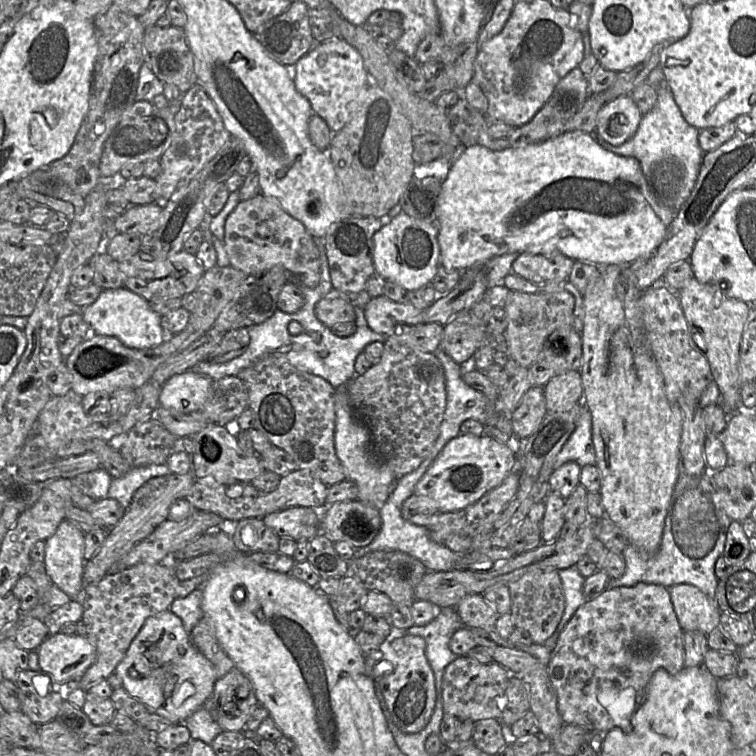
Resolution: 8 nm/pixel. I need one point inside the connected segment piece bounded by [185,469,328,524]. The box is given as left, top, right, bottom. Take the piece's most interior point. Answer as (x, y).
(300, 488)

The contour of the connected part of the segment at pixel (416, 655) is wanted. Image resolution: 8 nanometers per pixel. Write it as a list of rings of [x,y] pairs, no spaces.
[[[404,635],[392,641],[391,647],[397,657],[392,671],[377,678],[379,685],[397,727],[405,733],[417,733],[429,723],[436,704],[434,672],[427,660],[426,641],[416,635]]]

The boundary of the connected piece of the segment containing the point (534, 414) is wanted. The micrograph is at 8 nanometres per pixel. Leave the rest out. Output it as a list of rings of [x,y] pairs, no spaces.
[[[531,386],[512,414],[513,434],[521,441],[529,438],[547,414],[544,388]]]

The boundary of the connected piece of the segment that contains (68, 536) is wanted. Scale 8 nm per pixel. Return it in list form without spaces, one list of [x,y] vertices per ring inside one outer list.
[[[64,520],[45,546],[45,570],[54,585],[82,604],[85,533]]]

